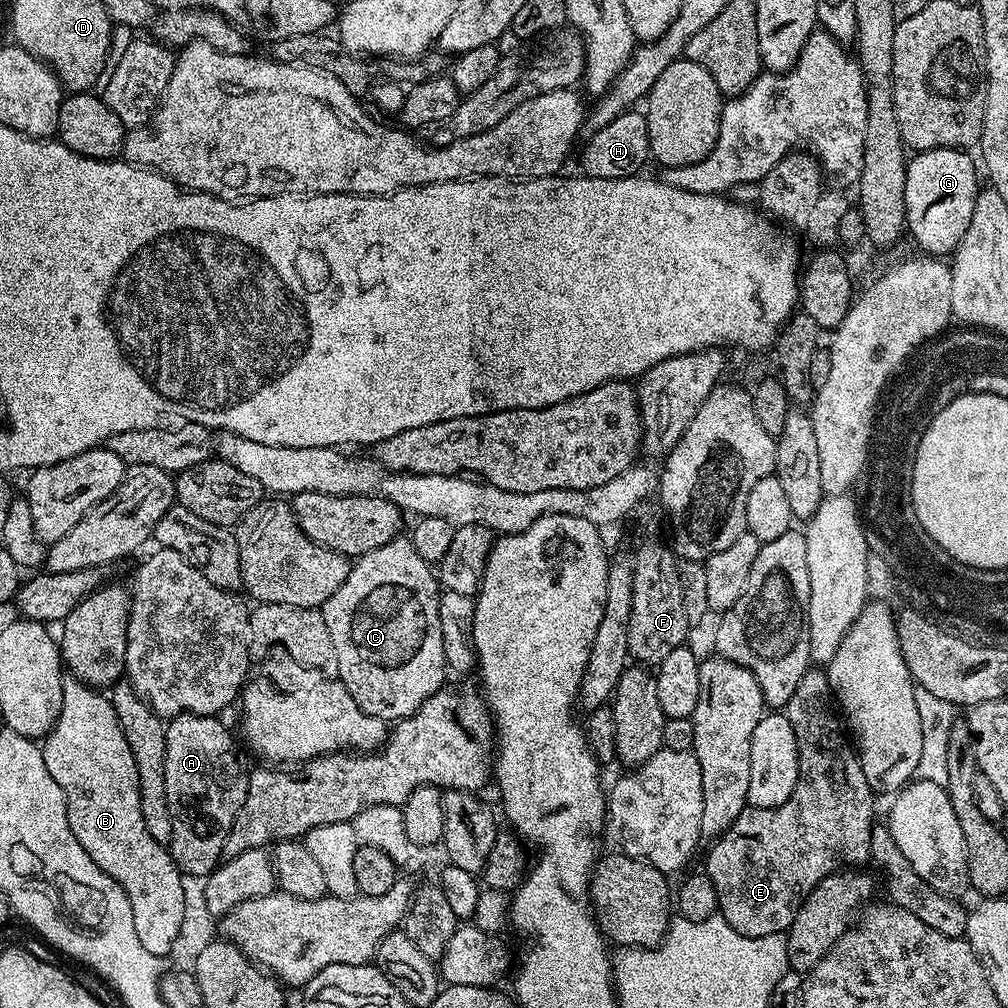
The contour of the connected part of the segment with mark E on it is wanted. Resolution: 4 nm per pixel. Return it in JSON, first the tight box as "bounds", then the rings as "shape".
{"bounds":[706,666,877,936],"shape":[[[812,666],[809,667],[806,674],[802,674],[802,682],[798,682],[798,687],[794,689],[794,694],[790,694],[786,715],[790,726],[794,726],[794,738],[798,742],[800,777],[794,786],[794,794],[790,794],[790,798],[786,802],[782,802],[782,806],[777,808],[753,808],[751,806],[744,808],[742,814],[738,814],[736,821],[724,833],[716,837],[714,843],[709,847],[713,848],[708,852],[706,871],[708,877],[714,882],[714,890],[718,890],[719,915],[723,916],[728,925],[734,930],[738,930],[738,934],[743,936],[787,933],[788,927],[794,922],[794,914],[798,914],[802,902],[812,893],[814,886],[818,886],[818,882],[822,882],[822,878],[826,878],[831,872],[839,872],[844,869],[852,870],[857,866],[864,866],[864,863],[867,865],[870,860],[870,834],[874,827],[874,821],[877,819],[877,817],[875,818],[877,797],[873,793],[870,782],[866,782],[866,774],[862,774],[859,755],[854,751],[845,729],[842,724],[842,729],[840,729],[840,724],[836,721],[838,712],[834,707],[832,688],[828,685],[827,671],[823,667]]]}

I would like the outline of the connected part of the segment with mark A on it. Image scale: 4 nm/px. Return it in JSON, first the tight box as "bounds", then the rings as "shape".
{"bounds":[164,712,249,878],"shape":[[[182,712],[171,717],[164,729],[166,734],[166,802],[172,805],[172,860],[185,877],[207,878],[221,863],[224,843],[230,826],[246,802],[249,769],[240,761],[233,729],[227,728],[216,716],[199,716]]]}

